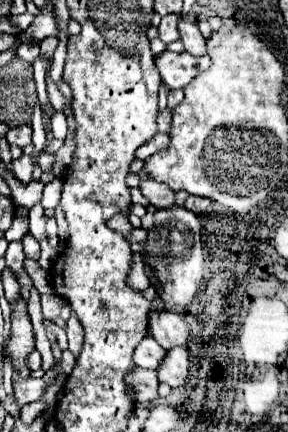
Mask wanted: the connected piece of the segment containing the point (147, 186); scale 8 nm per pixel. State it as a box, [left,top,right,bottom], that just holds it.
[140,179,176,209]

